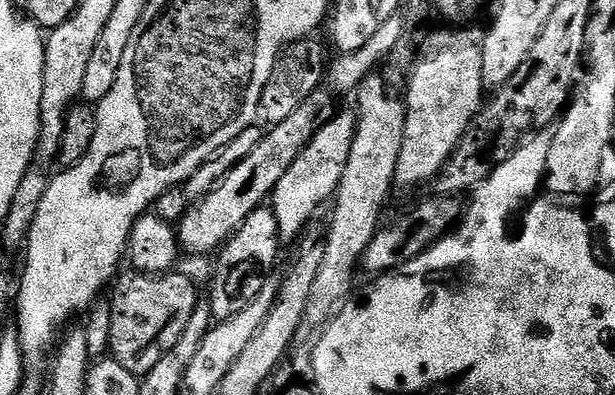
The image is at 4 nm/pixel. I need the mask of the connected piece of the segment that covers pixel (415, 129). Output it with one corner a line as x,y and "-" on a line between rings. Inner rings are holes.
476,46
442,50
421,58
408,78
408,95
402,98
406,128
402,132
402,152
398,152
397,187
431,183
486,101
482,56

